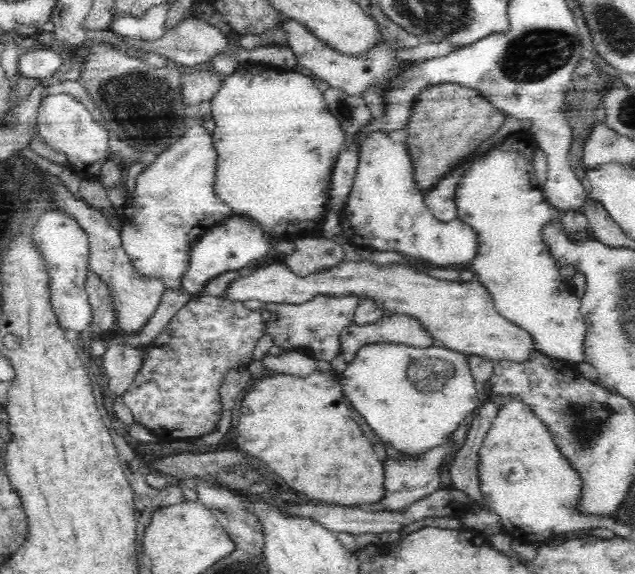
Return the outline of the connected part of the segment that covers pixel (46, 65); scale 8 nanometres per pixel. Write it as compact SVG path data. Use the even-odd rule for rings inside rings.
M55 46L30 49L19 57L19 75L28 78L50 79L66 61L71 59L69 51Z

